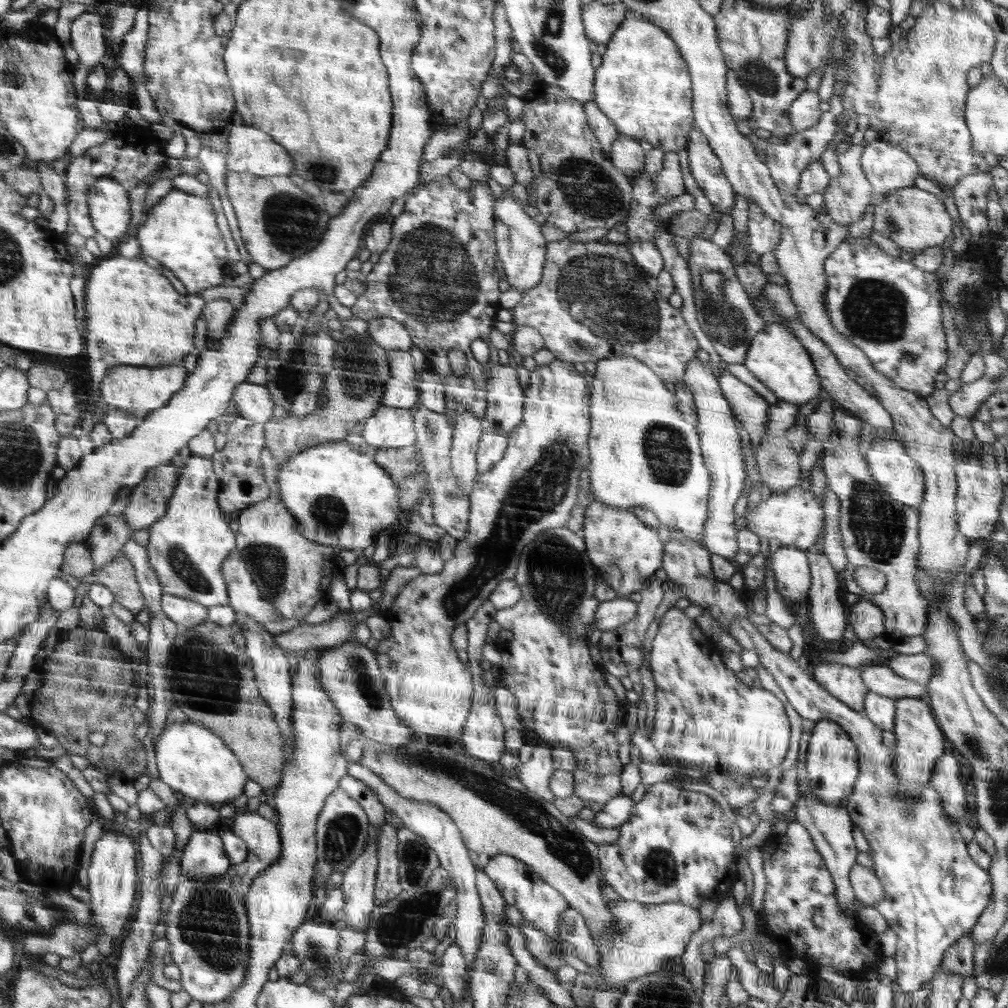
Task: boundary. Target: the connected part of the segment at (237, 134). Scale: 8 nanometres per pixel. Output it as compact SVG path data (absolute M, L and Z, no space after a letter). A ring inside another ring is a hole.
M246 124L232 126L228 137L228 156L225 165L228 171L248 172L263 177L288 176L295 168L293 157L286 148L265 131Z

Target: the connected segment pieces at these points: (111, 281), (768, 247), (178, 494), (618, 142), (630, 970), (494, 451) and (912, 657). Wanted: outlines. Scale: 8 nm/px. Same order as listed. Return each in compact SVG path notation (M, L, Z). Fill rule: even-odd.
M110 254L101 260L97 261L92 265L91 271L89 272L88 282L86 284L86 293L85 293L85 308L86 308L86 328L88 328L86 333L86 354L90 356L90 376L91 376L91 391L88 394L94 395L95 384L98 384L102 378L106 376L106 372L109 372L110 369L113 369L116 366L120 365L134 365L134 366L146 366L146 367L163 367L166 365L178 365L184 361L184 358L192 352L195 348L194 341L194 322L198 320L198 316L203 314L203 310L206 306L204 299L196 293L187 293L178 294L172 284L152 266L148 266L146 262L142 262L142 259L132 260L132 258L126 258L118 254Z
M749 204L747 225L748 244L756 254L772 252L781 241L780 224L767 217L762 209L752 204Z
M192 452L185 460L184 466L179 469L178 483L168 501L166 514L147 530L148 545L145 547L150 566L158 577L164 593L190 599L207 608L229 604L229 589L223 577L222 566L233 553L232 548L237 543L234 542L237 536L234 536L234 532L228 528L226 518L222 516L217 500L218 492L220 488L213 464L210 464L210 460L204 455Z
M622 133L612 142L609 159L618 170L624 170L630 178L644 172L644 150L636 140Z
M624 899L606 901L613 918L617 918L619 922L616 928L618 932L613 941L606 936L597 936L594 939L601 954L600 976L603 981L612 985L626 986L628 980L660 971L662 961L680 957L685 953L692 935L704 924L697 907L688 906L680 901L665 902L661 905L646 905Z
M488 429L480 435L476 462L477 472L486 472L500 462L509 446L509 439L502 431Z
M900 653L884 664L887 664L898 676L918 684L927 684L929 678L935 673L933 658L924 653Z

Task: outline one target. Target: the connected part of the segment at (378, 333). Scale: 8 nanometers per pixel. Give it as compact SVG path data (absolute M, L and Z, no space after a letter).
M390 317L375 318L368 321L369 333L378 346L386 350L405 350L412 346L406 327L397 319Z

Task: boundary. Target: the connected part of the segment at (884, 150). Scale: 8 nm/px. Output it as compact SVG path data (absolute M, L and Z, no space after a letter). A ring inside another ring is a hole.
M880 139L865 145L860 164L875 196L914 187L914 180L920 175L917 162L910 155Z

